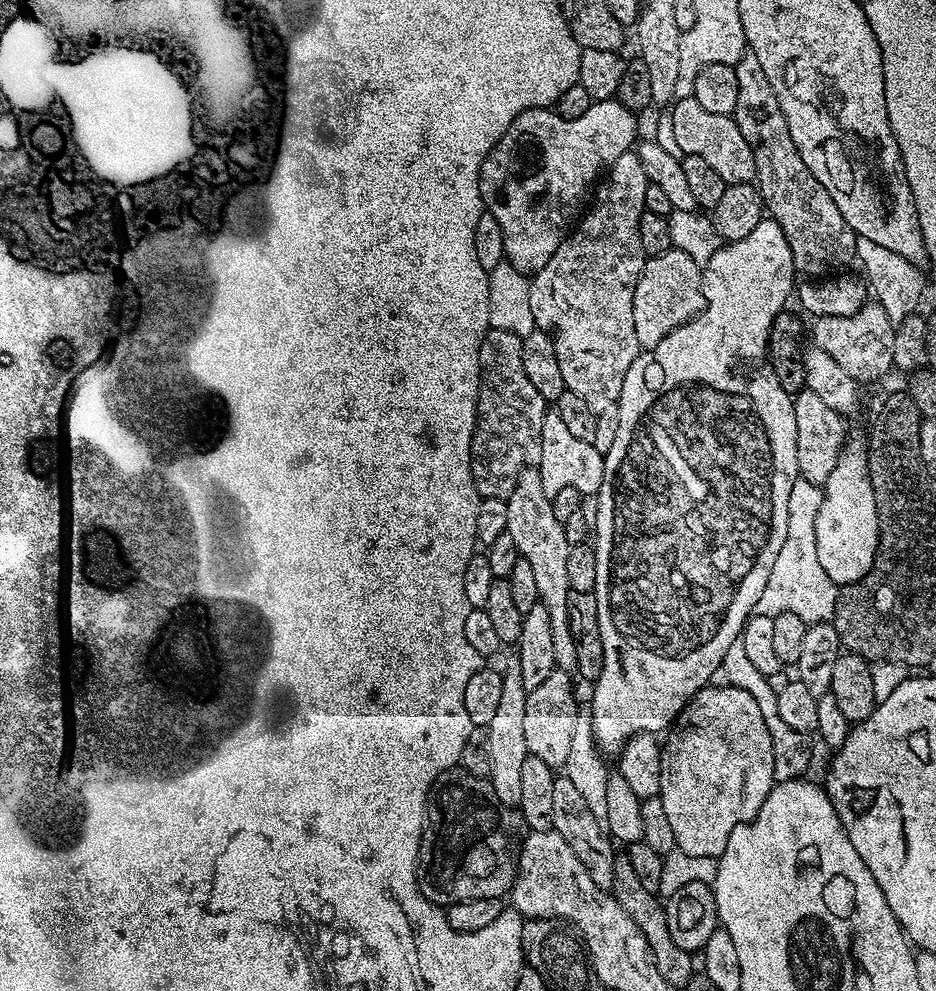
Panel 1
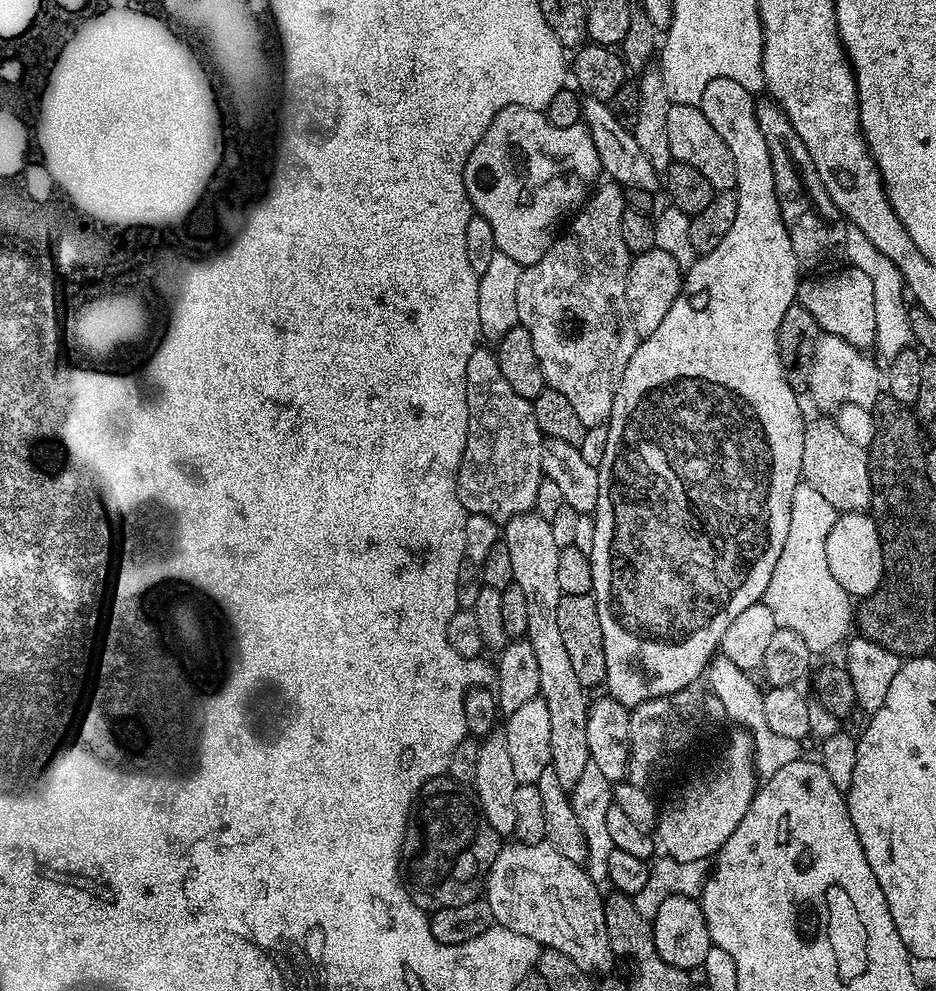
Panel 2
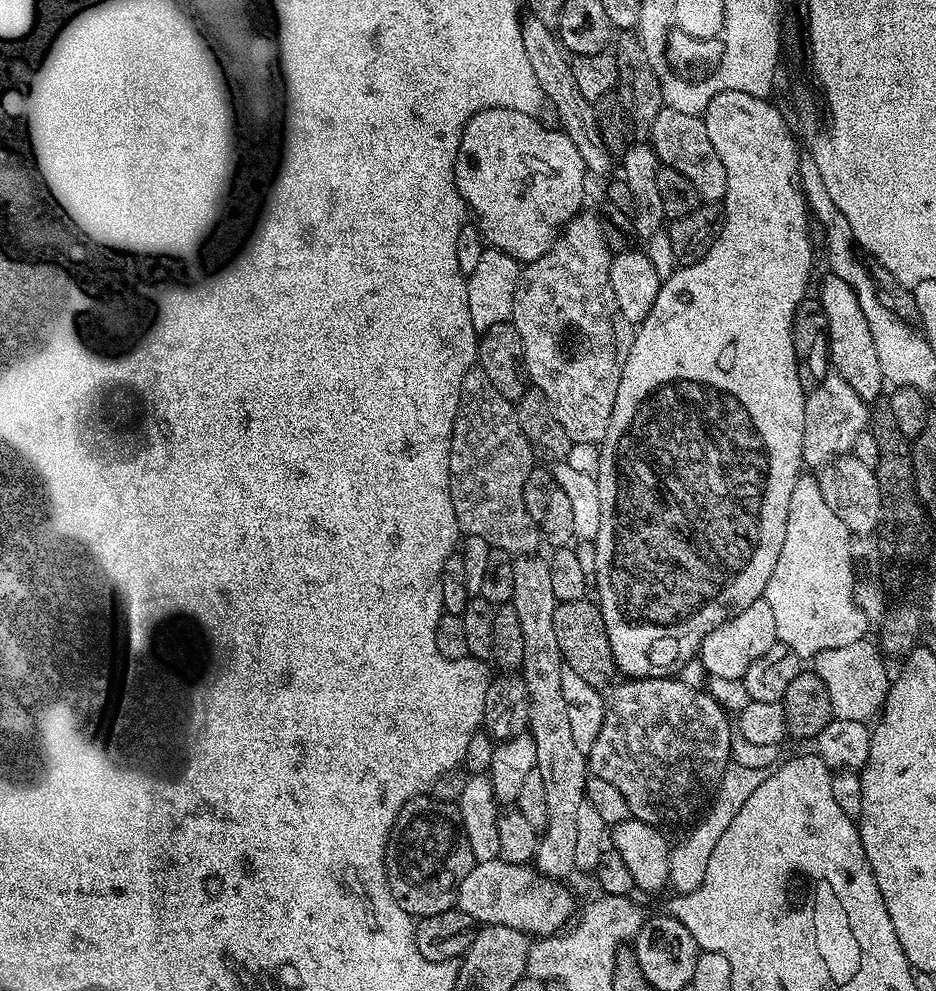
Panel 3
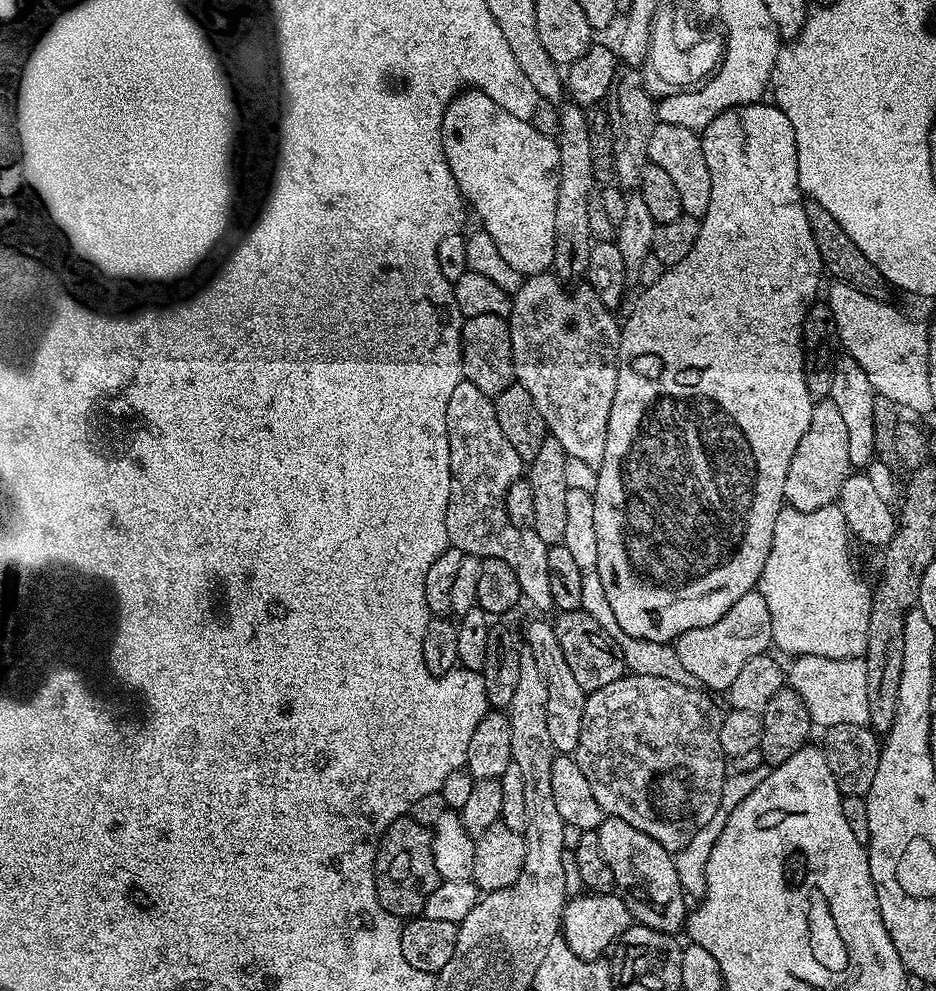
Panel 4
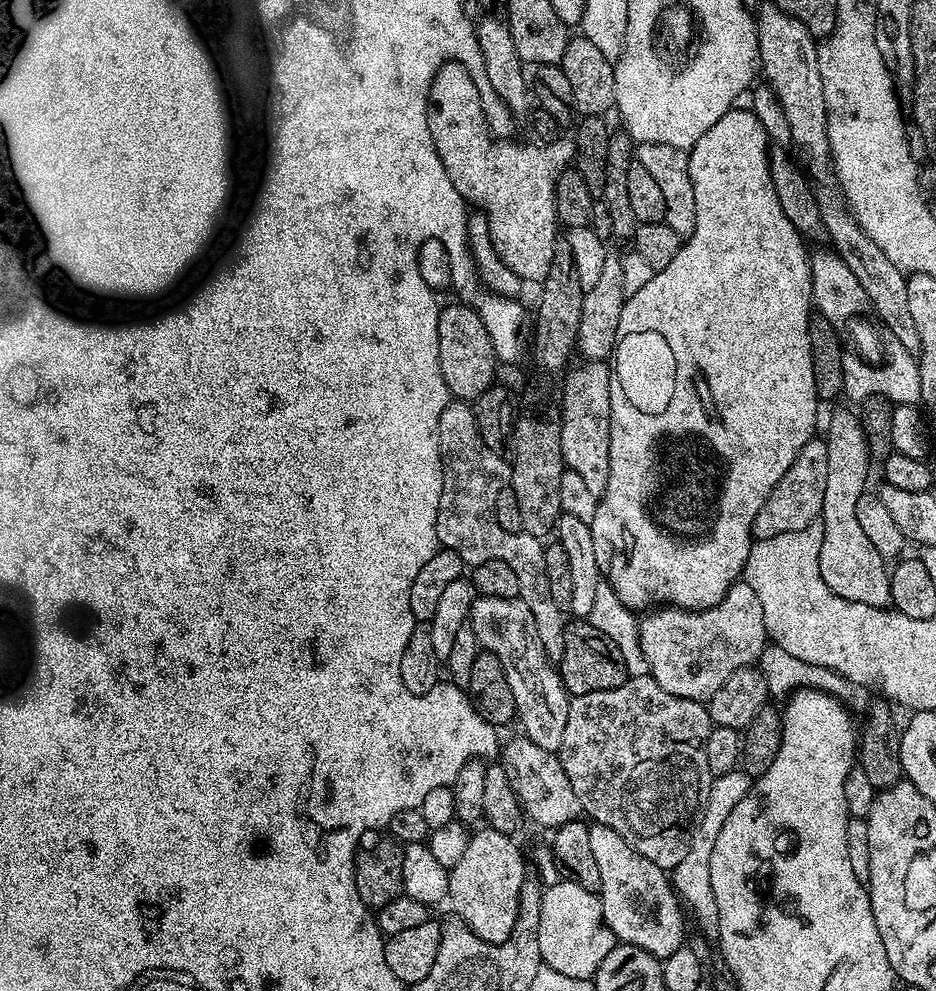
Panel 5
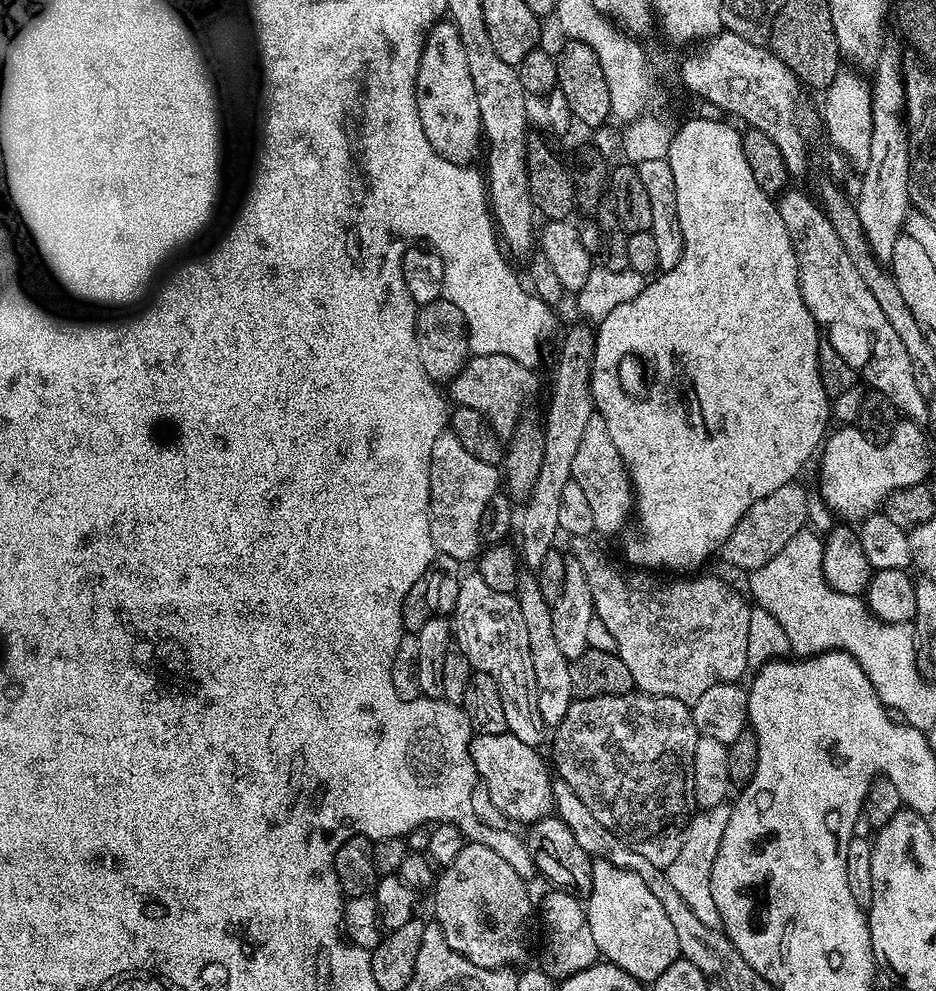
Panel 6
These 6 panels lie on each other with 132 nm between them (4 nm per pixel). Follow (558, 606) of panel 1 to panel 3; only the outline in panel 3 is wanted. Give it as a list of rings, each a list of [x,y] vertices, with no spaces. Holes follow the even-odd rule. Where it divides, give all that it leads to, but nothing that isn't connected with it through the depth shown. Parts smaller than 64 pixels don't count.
[[[529,554],[519,557],[514,566],[514,594],[511,604],[522,625],[522,675],[526,690],[530,690],[530,718],[527,731],[534,738],[536,771],[542,774],[546,786],[546,814],[548,821],[536,845],[534,867],[537,872],[558,881],[573,874],[574,849],[577,841],[578,808],[586,803],[584,786],[590,775],[586,754],[578,750],[570,735],[570,718],[566,715],[566,698],[562,698],[562,670],[566,666],[560,658],[558,637],[554,635],[554,610],[558,601],[550,583],[547,559]]]

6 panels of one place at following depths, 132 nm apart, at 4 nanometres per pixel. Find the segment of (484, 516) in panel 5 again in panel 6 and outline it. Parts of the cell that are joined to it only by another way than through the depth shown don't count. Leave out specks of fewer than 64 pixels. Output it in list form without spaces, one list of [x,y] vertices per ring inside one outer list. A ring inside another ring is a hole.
[[[445,430],[438,434],[438,438],[432,447],[430,454],[430,506],[428,517],[430,518],[430,538],[434,538],[434,546],[439,555],[449,555],[459,562],[464,562],[468,556],[468,548],[479,549],[482,544],[480,531],[480,518],[483,516],[486,506],[498,495],[502,488],[502,472],[495,464],[482,462],[482,458],[474,458],[462,442],[451,430]],[[521,575],[518,599],[522,610],[522,622],[526,622],[526,638],[530,638],[530,662],[534,666],[538,714],[542,714],[545,725],[555,726],[562,722],[562,718],[566,718],[566,710],[570,710],[574,699],[570,682],[572,666],[562,654],[562,650],[558,650],[558,642],[554,638],[552,609],[546,602],[546,598],[542,598],[542,590],[538,586],[535,575]]]

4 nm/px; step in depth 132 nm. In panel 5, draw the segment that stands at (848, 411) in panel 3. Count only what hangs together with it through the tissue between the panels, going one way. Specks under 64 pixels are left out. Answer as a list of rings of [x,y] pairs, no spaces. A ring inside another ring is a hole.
[[[814,438],[806,442],[806,446],[802,446],[790,470],[782,474],[778,486],[774,486],[762,510],[758,510],[752,527],[753,537],[765,540],[774,538],[774,534],[786,534],[790,530],[802,530],[810,526],[822,510],[822,494],[826,494],[826,446],[823,439]]]

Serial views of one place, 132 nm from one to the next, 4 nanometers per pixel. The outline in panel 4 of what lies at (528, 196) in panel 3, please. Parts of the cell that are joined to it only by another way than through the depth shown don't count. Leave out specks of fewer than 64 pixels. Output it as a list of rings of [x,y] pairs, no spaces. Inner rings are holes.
[[[469,87],[467,90],[459,92],[457,96],[448,103],[446,114],[442,118],[442,146],[446,154],[446,162],[450,166],[450,174],[454,174],[454,182],[458,186],[460,195],[476,211],[476,216],[482,228],[490,234],[498,246],[498,254],[502,254],[503,261],[512,266],[514,270],[521,273],[524,278],[537,276],[540,272],[547,272],[552,268],[554,258],[554,206],[556,205],[556,182],[560,171],[560,146],[553,137],[546,134],[538,134],[538,130],[533,126],[531,119],[522,117],[515,111],[509,110],[503,104],[490,98],[485,92],[479,92],[476,87]]]

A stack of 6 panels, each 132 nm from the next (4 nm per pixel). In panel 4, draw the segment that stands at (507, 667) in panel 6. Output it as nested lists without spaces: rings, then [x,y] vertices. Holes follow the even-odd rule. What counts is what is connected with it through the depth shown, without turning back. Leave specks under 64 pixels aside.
[[[532,620],[522,632],[522,640],[527,651],[538,662],[540,673],[544,675],[548,697],[546,698],[546,726],[550,729],[550,742],[553,749],[560,754],[575,753],[578,746],[578,734],[582,734],[582,710],[586,694],[582,686],[578,686],[570,666],[566,666],[566,658],[562,655],[562,646],[558,646],[555,627],[544,620]]]

